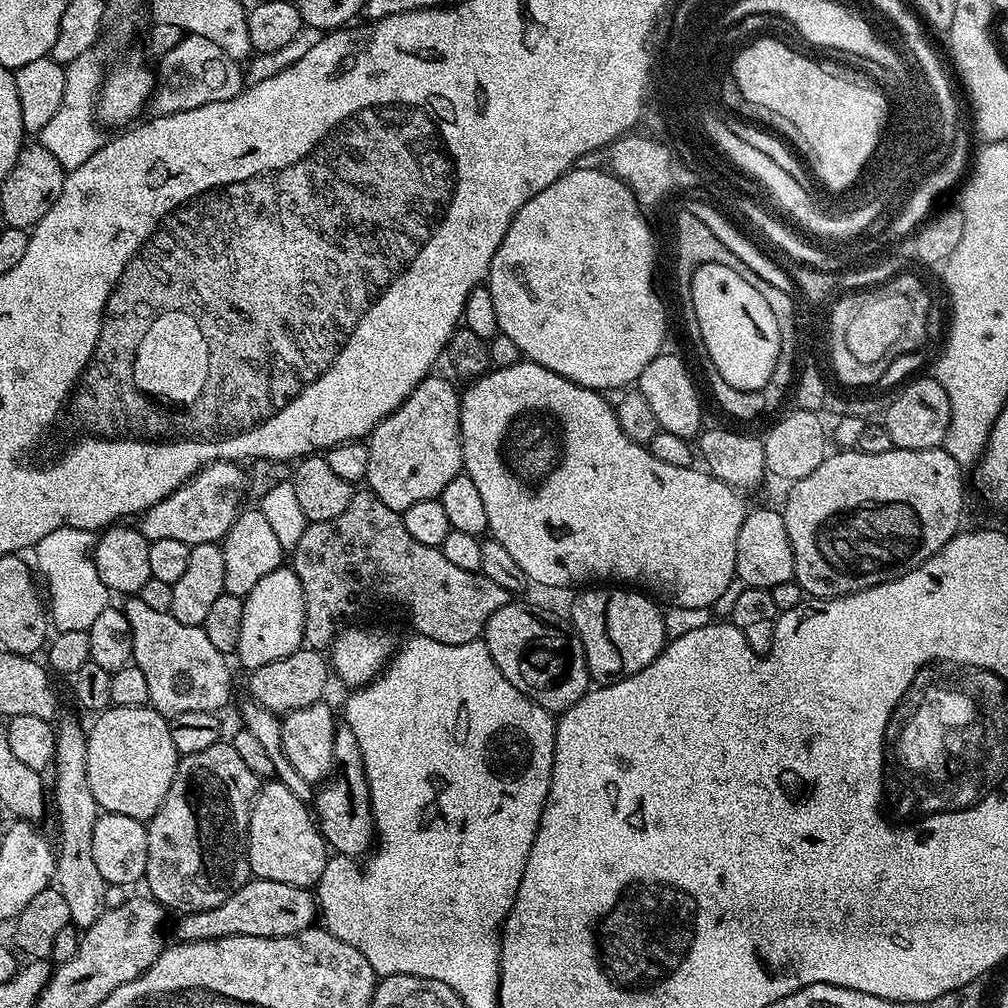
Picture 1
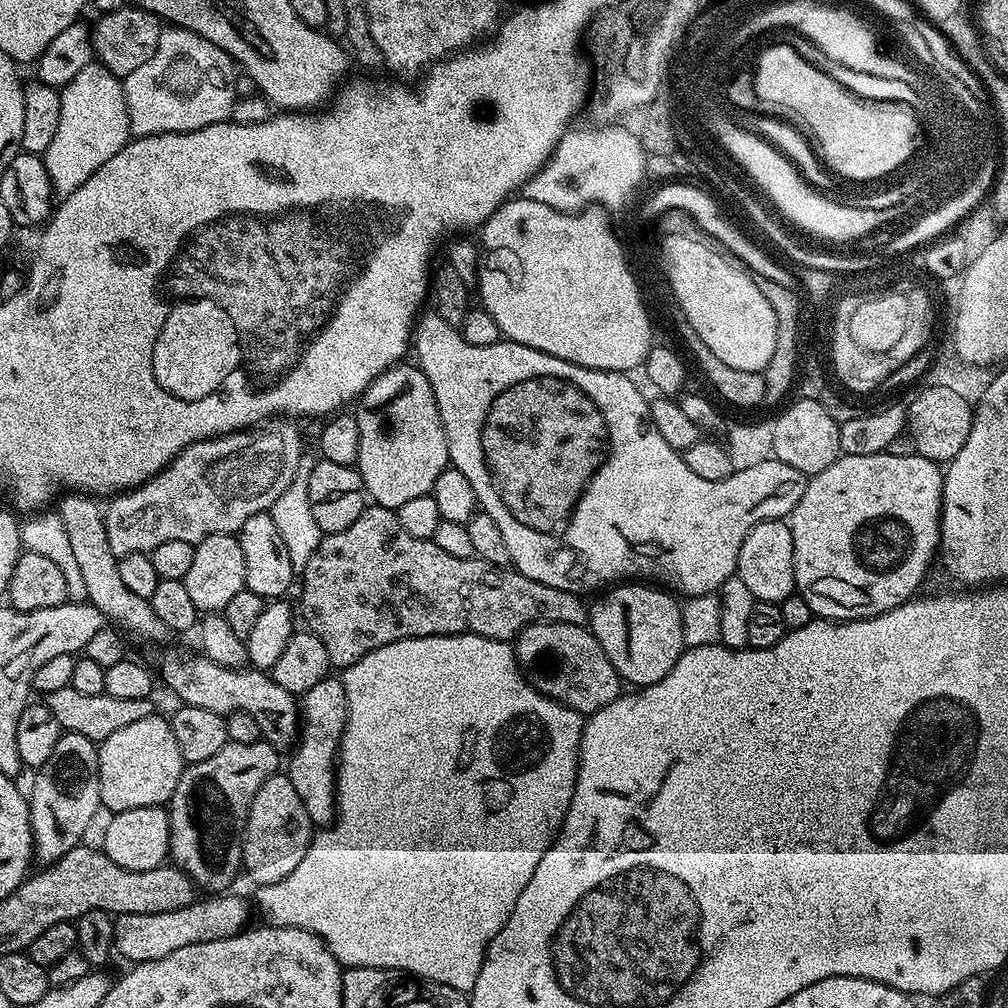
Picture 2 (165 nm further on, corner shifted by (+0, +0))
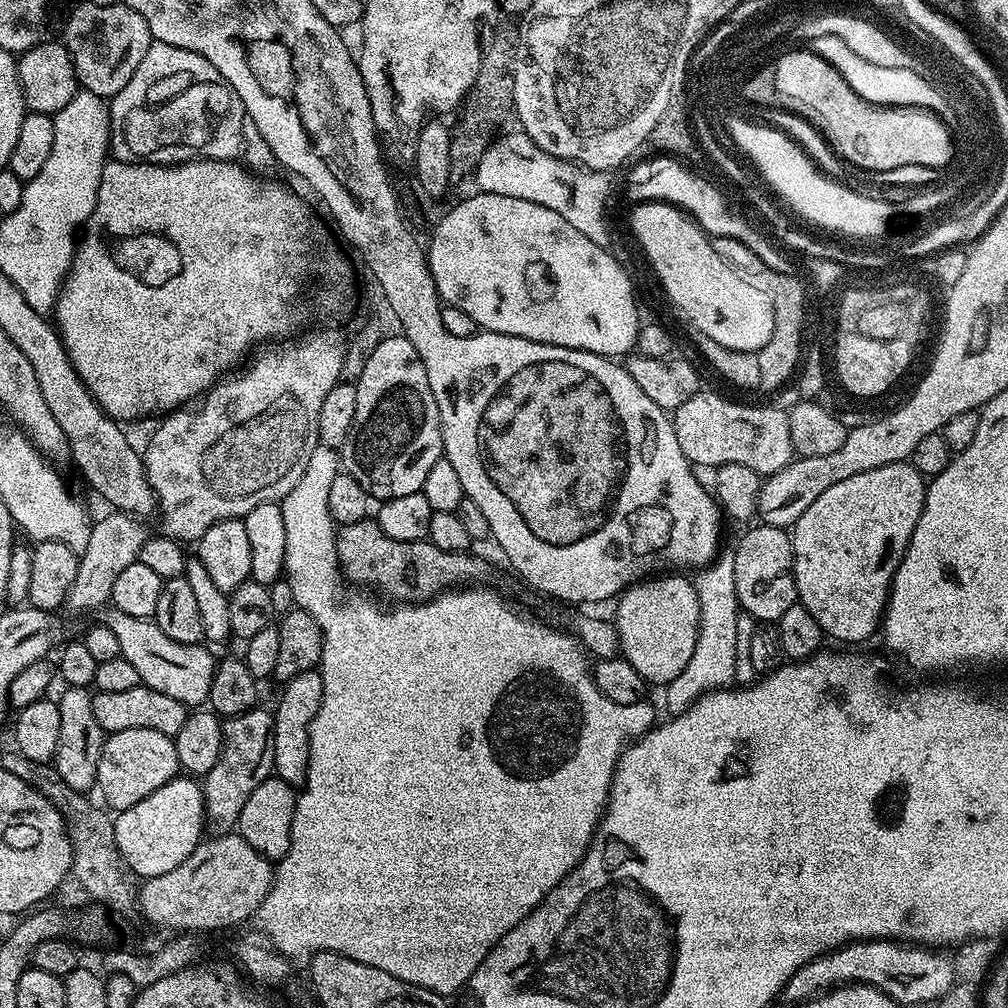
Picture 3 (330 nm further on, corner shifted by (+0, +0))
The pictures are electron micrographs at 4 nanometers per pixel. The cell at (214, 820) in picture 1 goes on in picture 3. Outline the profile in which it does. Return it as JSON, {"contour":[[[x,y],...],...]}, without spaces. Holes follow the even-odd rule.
{"contour":[[[257,706],[240,716],[229,716],[223,721],[224,749],[207,776],[203,777],[204,819],[216,834],[228,834],[239,825],[246,798],[258,790],[263,780],[273,775],[274,715],[263,706]]]}

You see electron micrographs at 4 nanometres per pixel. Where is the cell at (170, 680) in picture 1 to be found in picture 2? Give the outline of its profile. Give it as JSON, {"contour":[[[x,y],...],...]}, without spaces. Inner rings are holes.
{"contour":[[[64,494],[59,497],[59,504],[58,514],[62,518],[62,526],[66,526],[70,550],[74,550],[74,558],[78,561],[78,571],[82,574],[88,595],[87,603],[94,605],[104,615],[105,621],[111,622],[129,637],[137,636],[140,640],[167,637],[168,627],[159,620],[158,614],[154,614],[152,601],[138,598],[138,594],[131,592],[118,575],[118,558],[110,550],[110,538],[106,538],[105,509],[101,501],[90,494]]]}

